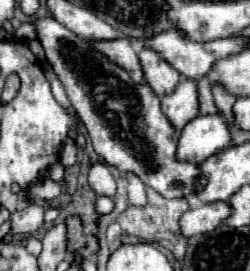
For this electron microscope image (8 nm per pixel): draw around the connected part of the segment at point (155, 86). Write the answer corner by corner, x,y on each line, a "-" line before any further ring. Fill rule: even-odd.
145,47
139,51
139,61
143,65
147,85
159,97
163,97
165,93
171,93
177,87
179,77
181,77
179,71
171,69
171,65
167,65
167,61
163,61
163,57
159,57
159,53

